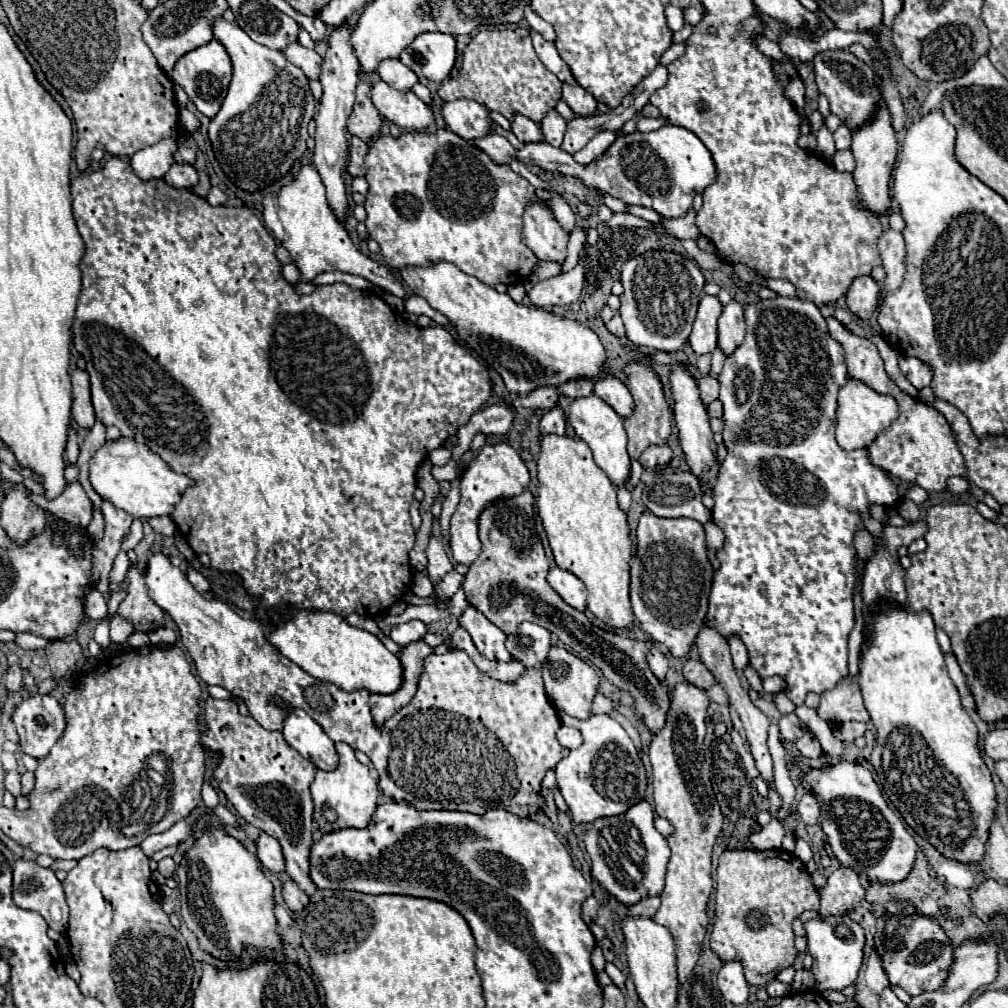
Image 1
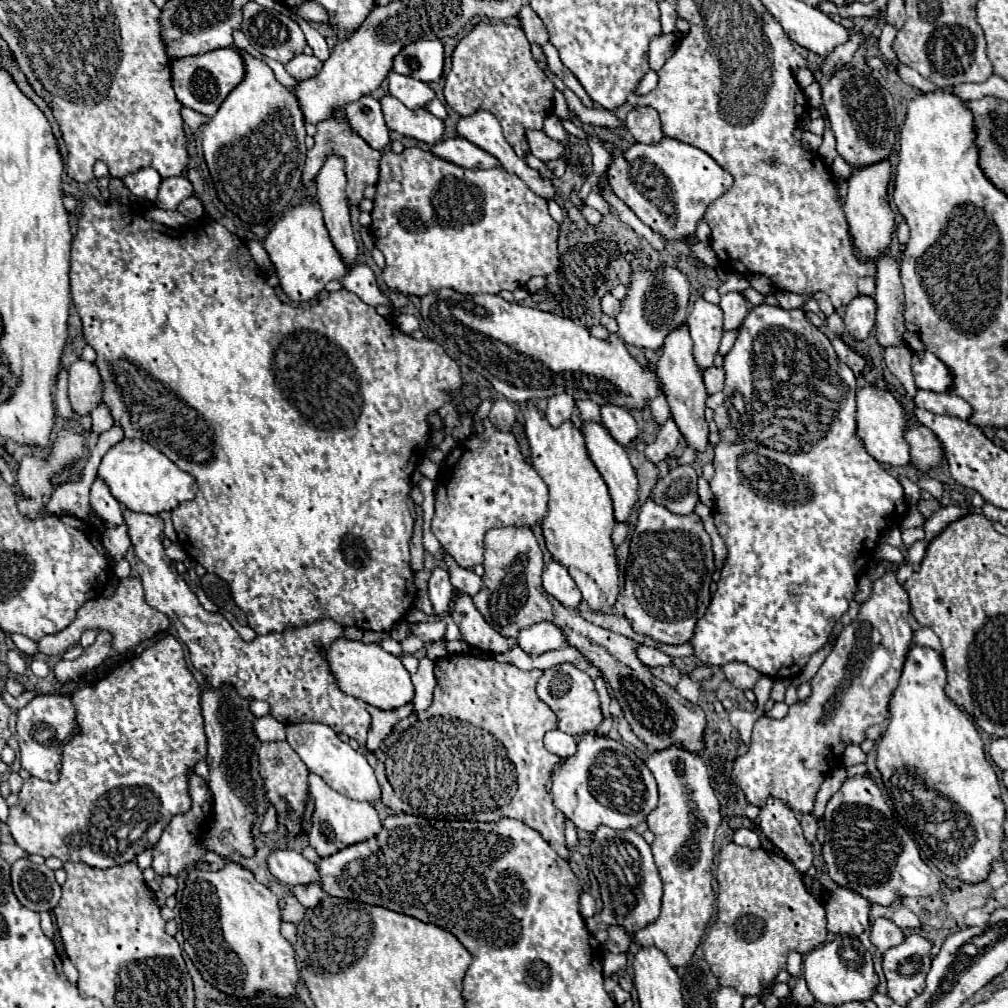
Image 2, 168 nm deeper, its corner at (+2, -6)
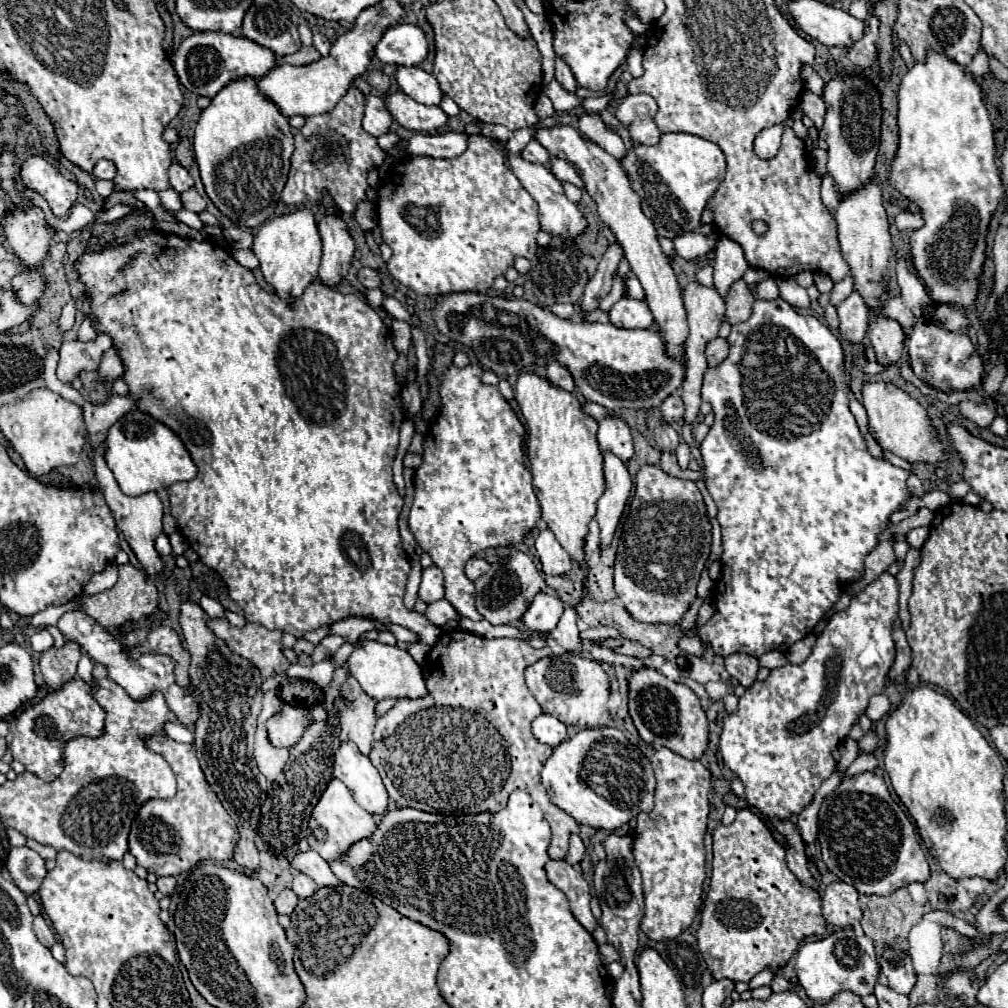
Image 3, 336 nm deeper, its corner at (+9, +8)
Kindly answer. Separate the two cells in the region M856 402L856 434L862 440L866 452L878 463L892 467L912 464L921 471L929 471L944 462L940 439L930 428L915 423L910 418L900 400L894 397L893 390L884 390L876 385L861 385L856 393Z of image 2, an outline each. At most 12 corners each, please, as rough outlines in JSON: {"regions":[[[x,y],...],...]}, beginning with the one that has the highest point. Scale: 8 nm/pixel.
{"regions":[[[861,385],[856,434],[881,465],[911,464],[910,416],[893,390]],[[910,418],[911,464],[929,471],[944,462],[940,439]]]}

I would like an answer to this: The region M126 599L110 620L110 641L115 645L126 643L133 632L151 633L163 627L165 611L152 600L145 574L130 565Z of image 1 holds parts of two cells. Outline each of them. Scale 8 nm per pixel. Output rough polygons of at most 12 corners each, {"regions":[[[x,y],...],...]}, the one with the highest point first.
{"regions":[[[130,565],[128,592],[117,614],[136,632],[163,627],[165,611],[152,600],[145,574]],[[117,613],[109,626],[110,641],[126,643],[135,632],[132,622]]]}

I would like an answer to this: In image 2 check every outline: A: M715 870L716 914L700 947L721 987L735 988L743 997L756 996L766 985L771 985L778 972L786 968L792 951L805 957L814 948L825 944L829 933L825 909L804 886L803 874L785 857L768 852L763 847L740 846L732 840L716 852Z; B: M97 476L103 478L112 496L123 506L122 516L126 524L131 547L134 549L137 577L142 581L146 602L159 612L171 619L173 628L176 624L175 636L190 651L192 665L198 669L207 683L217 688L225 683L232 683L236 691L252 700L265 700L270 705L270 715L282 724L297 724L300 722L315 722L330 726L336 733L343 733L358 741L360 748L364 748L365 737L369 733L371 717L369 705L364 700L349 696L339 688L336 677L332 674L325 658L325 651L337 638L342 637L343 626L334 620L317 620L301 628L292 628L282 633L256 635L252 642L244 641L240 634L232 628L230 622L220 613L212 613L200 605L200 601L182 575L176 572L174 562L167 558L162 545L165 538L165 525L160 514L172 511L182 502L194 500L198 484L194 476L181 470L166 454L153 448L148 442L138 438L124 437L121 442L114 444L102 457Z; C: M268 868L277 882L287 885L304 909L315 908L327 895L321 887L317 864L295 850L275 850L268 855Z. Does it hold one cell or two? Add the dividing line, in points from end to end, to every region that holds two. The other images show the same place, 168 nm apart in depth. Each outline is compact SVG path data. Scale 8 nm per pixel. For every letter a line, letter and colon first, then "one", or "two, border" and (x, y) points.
A: one
B: two, border (123, 507), (125, 506), (134, 511), (159, 515)
C: two, border (320, 885), (318, 883), (296, 884), (290, 888)

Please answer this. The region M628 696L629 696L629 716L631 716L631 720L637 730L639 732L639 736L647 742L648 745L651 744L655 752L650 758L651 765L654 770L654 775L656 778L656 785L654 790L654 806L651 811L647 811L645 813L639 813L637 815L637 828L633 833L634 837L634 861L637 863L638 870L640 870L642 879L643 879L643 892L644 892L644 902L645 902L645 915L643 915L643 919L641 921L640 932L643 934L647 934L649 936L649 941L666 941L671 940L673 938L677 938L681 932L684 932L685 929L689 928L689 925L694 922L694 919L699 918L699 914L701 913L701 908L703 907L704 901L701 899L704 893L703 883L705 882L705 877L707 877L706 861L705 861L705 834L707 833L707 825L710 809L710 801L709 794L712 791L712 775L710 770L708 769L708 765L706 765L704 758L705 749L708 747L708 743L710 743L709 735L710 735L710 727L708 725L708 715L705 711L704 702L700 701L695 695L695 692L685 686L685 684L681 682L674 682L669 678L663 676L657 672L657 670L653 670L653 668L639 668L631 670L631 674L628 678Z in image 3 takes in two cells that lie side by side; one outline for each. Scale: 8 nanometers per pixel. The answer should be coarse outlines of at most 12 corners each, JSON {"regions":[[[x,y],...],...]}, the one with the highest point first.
{"regions":[[[653,668],[631,670],[642,740],[688,760],[710,743],[704,702]],[[655,749],[634,861],[649,941],[699,918],[712,775]]]}

